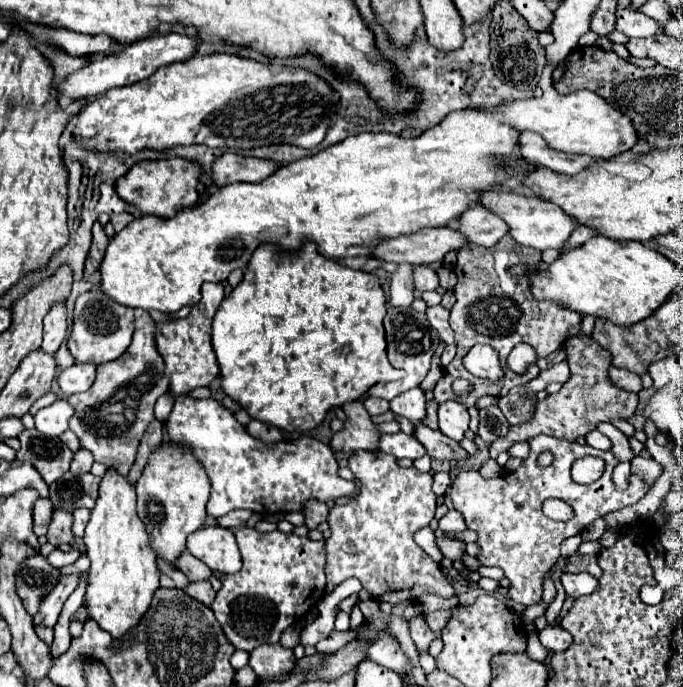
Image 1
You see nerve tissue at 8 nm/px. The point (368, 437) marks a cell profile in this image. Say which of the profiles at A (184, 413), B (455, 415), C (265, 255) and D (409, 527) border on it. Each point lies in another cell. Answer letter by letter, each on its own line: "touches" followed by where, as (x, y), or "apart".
A: touches (331, 448)
B: apart
C: touches (350, 402)
D: touches (364, 450)

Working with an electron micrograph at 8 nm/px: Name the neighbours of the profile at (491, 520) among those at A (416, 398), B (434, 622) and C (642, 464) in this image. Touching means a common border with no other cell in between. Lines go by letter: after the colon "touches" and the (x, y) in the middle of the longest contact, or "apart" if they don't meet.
A: apart
B: apart
C: touches (641, 478)

